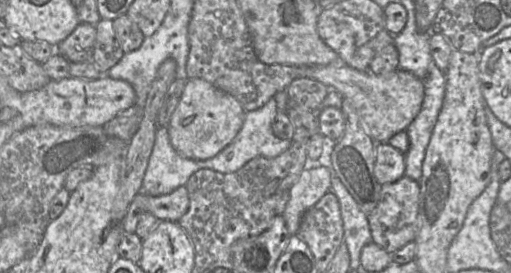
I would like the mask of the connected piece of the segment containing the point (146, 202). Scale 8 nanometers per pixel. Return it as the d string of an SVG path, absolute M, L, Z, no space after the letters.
M180 186L173 192L160 196L138 193L127 209L123 230L126 234L135 233L141 215L146 212L153 214L160 221L178 222L188 208L189 195L186 186Z

